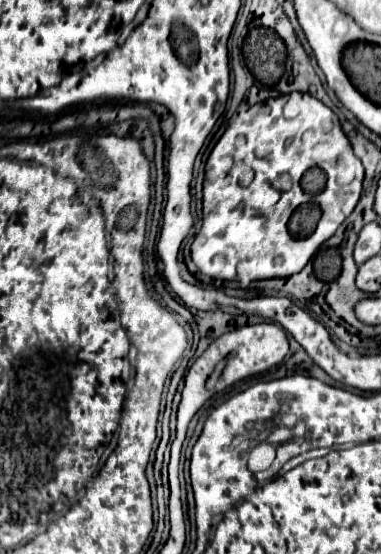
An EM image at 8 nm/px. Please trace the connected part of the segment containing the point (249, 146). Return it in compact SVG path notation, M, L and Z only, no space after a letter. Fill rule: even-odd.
M289 93L275 99L267 99L225 122L228 127L217 141L217 145L213 147L205 165L203 219L201 219L201 229L191 245L193 263L199 267L203 275L223 281L237 281L241 283L241 287L249 287L249 283L257 279L291 277L299 273L313 259L317 249L321 249L321 245L337 231L337 227L355 209L361 197L363 165L355 157L337 115L309 93ZM311 167L321 167L327 173L327 185L321 191L321 217L317 225L313 217L299 217L297 221L299 233L289 233L291 213L299 205L309 201L309 195L303 193L299 181L303 173ZM261 183L271 183L279 191L279 201L273 207L269 207L269 211L265 213L261 213L259 209L251 209L253 189L255 185Z

